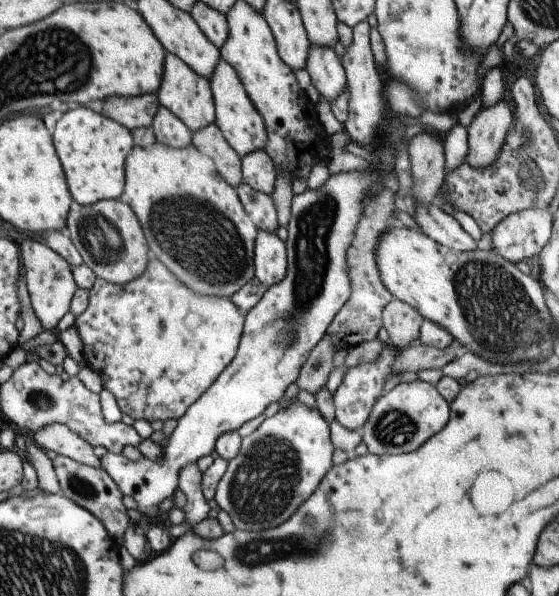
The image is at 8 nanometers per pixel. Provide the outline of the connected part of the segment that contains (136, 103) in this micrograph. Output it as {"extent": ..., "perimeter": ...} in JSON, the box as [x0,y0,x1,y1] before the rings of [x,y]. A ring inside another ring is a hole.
{"extent":[96,93,161,131],"perimeter":[[[156,93],[110,97],[96,105],[103,116],[110,117],[131,131],[152,126],[160,106],[161,101]]]}

